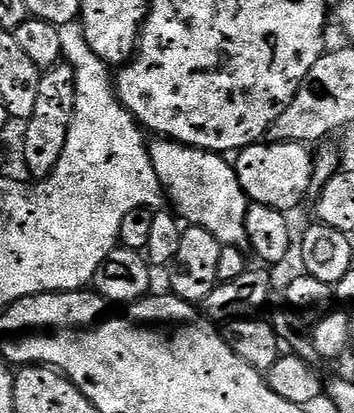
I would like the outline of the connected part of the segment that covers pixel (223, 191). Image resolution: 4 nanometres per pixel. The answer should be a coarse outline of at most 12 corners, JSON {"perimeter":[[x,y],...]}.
{"perimeter":[[157,138],[171,210],[221,247],[248,247],[250,202],[223,154]]}

